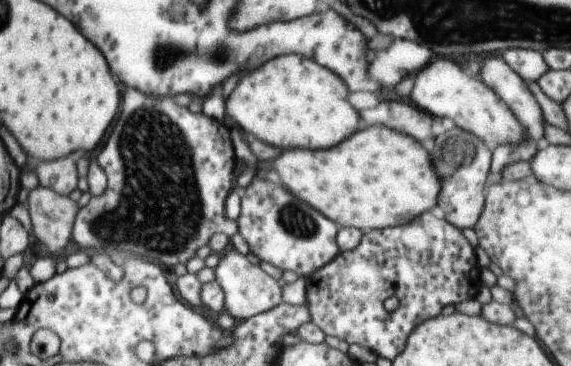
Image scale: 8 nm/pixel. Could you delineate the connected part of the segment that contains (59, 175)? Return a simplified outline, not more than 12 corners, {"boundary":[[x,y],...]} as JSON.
{"boundary":[[76,158],[39,163],[29,160],[42,186],[60,195],[77,189]]}

